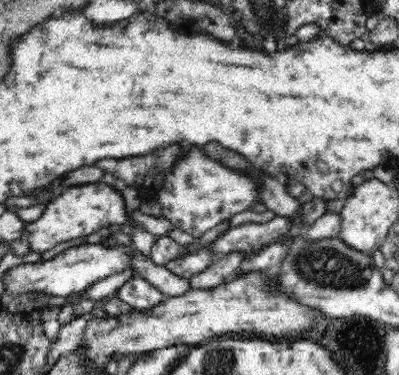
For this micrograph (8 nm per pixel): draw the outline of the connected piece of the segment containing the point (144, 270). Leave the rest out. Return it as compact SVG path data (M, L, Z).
M134 248L132 269L138 270L139 275L153 287L159 289L166 297L184 295L190 290L189 281L174 275L166 266L156 265L151 260L144 260L144 256Z

